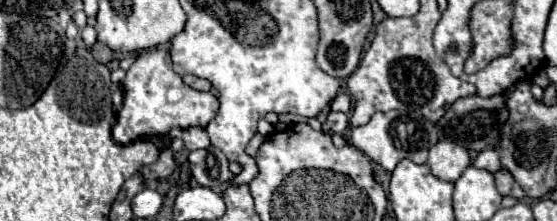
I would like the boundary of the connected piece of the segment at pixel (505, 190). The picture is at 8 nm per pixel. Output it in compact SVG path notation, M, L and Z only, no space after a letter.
M499 170L495 174L495 182L497 182L497 190L503 196L515 196L517 200L525 198L525 190L513 180L513 176L507 170Z

